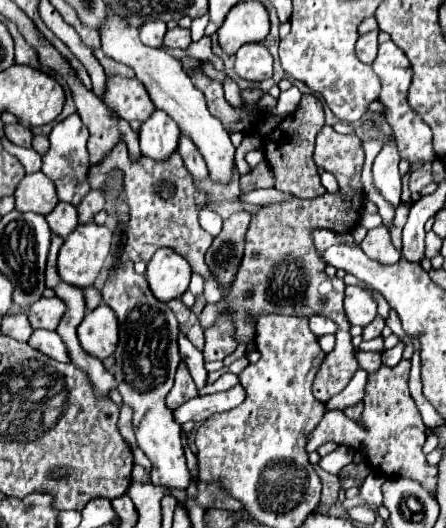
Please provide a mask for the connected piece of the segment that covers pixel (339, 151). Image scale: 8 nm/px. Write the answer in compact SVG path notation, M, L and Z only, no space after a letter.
M322 126L322 130L316 136L314 162L318 168L324 168L336 176L340 190L336 194L324 194L316 200L286 200L262 206L256 212L256 216L252 216L250 228L246 232L246 254L242 258L238 276L230 288L230 296L217 304L207 304L200 316L202 328L208 328L210 324L214 324L216 318L228 312L236 322L236 336L240 344L252 342L256 330L254 322L262 314L322 314L338 322L336 348L330 354L326 354L312 386L312 392L320 402L328 402L332 396L342 392L360 366L348 334L350 322L342 312L342 296L346 284L336 276L326 276L326 264L314 248L312 232L316 228L328 228L336 234L346 234L354 230L362 214L362 160L364 152L360 146L360 138L356 134L338 134L332 130L332 126Z

